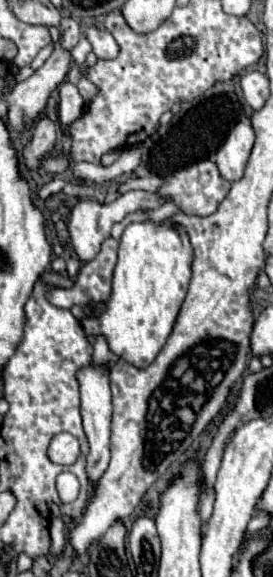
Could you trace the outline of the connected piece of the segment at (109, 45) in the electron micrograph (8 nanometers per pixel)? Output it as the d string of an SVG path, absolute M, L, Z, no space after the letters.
M86 27L84 37L90 41L92 51L96 53L96 57L102 57L102 59L114 59L114 57L118 55L118 43L114 41L114 37L112 37L106 29Z

